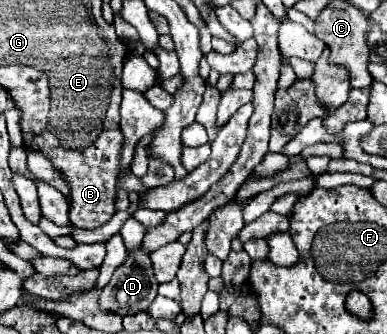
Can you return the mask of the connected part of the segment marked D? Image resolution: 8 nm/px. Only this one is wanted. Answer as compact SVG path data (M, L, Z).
M136 246L132 252L128 252L126 262L118 266L118 270L114 270L112 280L102 288L100 308L106 312L114 312L118 316L146 312L156 298L156 290L158 290L158 280L154 278L154 270L150 266L150 254L142 246Z

